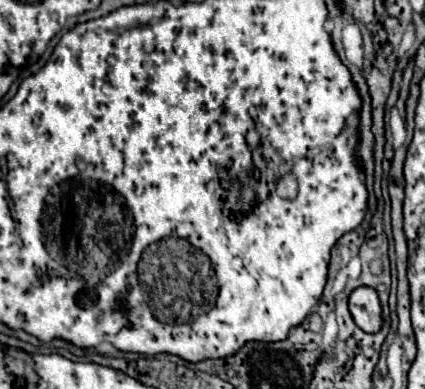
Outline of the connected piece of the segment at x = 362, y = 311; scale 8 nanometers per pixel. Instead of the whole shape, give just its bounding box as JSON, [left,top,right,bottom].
[349,286,383,334]

